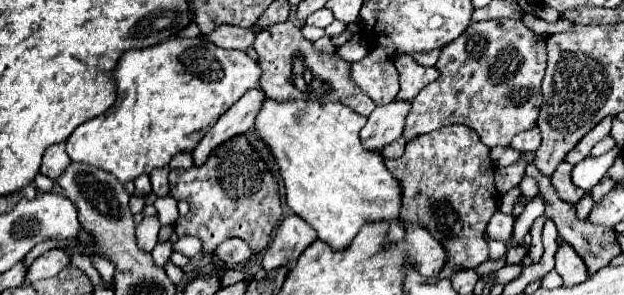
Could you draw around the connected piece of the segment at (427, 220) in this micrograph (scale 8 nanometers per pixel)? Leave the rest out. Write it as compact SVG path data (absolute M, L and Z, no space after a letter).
M461 125L431 131L429 135L421 135L421 139L413 139L413 143L407 143L405 155L401 159L385 161L385 167L401 185L401 219L421 223L445 247L447 265L439 275L441 279L451 279L461 269L477 269L489 259L485 227L497 211L497 189L493 185L495 167L489 159L489 147L485 147L481 139L477 139L475 131L469 131L469 127Z

